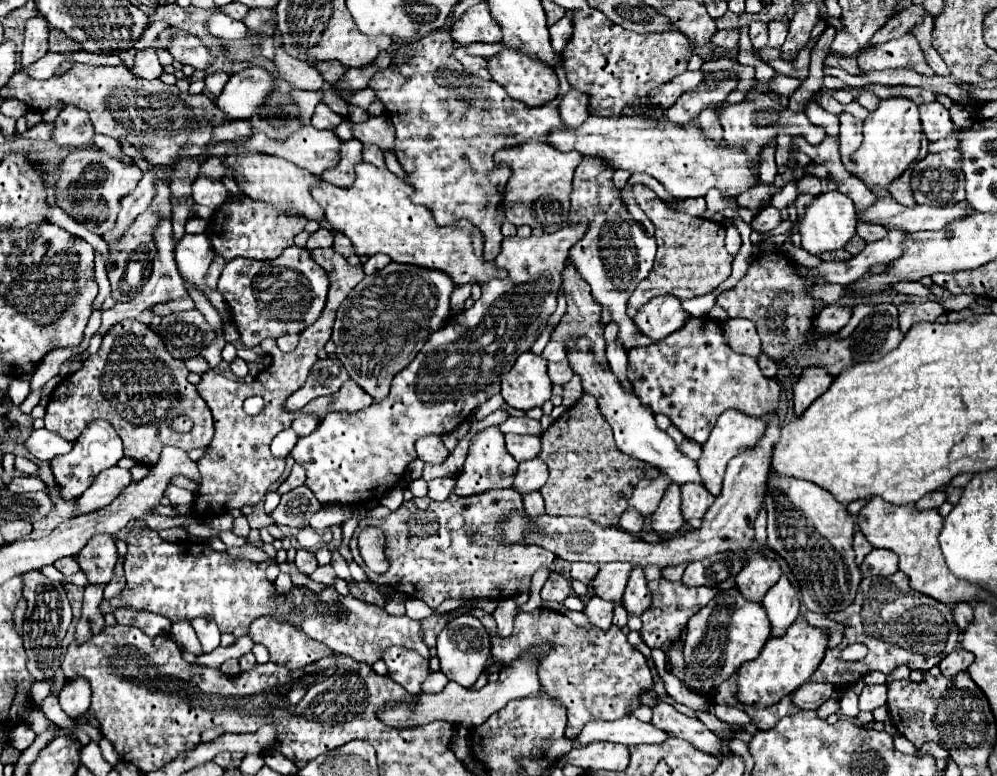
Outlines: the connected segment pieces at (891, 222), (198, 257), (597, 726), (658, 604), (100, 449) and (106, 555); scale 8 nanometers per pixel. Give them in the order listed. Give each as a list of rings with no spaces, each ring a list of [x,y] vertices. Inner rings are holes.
[[[879,198],[873,208],[865,212],[857,212],[859,220],[875,222],[885,228],[901,228],[905,232],[917,232],[917,230],[941,230],[951,220],[959,220],[965,216],[965,212],[971,210],[969,202],[953,204],[953,206],[913,206],[907,208],[893,198]]]
[[[185,234],[175,246],[175,262],[183,280],[193,284],[197,290],[201,290],[209,298],[209,302],[215,306],[215,310],[221,314],[223,322],[227,322],[229,306],[225,304],[225,298],[221,296],[219,290],[213,290],[207,284],[207,270],[213,258],[215,254],[207,234]]]
[[[629,714],[613,722],[595,720],[585,724],[585,728],[579,734],[579,744],[607,740],[633,746],[633,744],[661,744],[665,738],[669,738],[667,732],[661,732],[661,728],[653,728],[651,722],[641,722],[639,718]]]
[[[665,578],[649,582],[649,590],[653,594],[653,604],[647,612],[641,614],[643,628],[639,634],[649,648],[661,648],[663,652],[667,652],[669,644],[679,638],[679,634],[683,632],[689,618],[715,596],[713,588],[685,588],[685,584],[671,582]]]
[[[93,420],[75,440],[75,446],[69,454],[63,454],[63,456],[57,456],[51,460],[51,468],[53,468],[53,476],[55,476],[57,484],[61,484],[63,498],[77,498],[93,484],[95,476],[101,470],[115,466],[121,458],[123,458],[123,444],[121,444],[121,438],[117,436],[117,432],[113,428],[109,428],[109,422]]]
[[[93,536],[89,544],[77,554],[81,570],[91,584],[107,584],[117,564],[117,546],[113,536]]]

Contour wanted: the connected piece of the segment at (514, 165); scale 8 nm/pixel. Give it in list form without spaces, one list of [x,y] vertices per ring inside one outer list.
[[[525,142],[519,146],[497,150],[495,162],[505,162],[513,170],[503,200],[507,220],[515,226],[527,224],[531,228],[543,230],[563,228],[569,218],[569,194],[573,172],[581,160],[583,156],[579,152],[559,152],[543,142]]]

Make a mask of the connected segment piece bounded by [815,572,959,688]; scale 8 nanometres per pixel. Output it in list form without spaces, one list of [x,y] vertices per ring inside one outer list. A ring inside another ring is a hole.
[[[895,572],[887,578],[863,578],[853,604],[843,612],[829,614],[829,618],[841,622],[845,626],[845,634],[843,642],[835,650],[827,650],[823,662],[815,670],[815,680],[831,682],[835,688],[849,686],[871,670],[891,674],[899,664],[909,664],[911,670],[929,670],[939,664],[959,642],[959,628],[953,620],[953,610],[911,590],[909,578],[903,572]],[[853,642],[863,642],[869,648],[869,654],[859,662],[841,660],[841,650]]]

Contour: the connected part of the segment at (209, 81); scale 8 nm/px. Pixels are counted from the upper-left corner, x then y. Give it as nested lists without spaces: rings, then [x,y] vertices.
[[[215,72],[215,74],[209,74],[205,78],[205,86],[217,98],[223,92],[223,86],[227,84],[227,80],[229,80],[229,74],[227,72]]]

